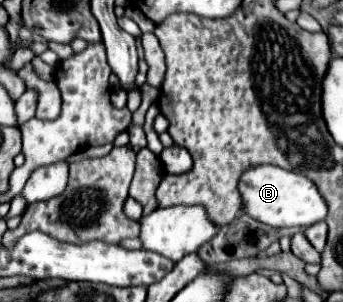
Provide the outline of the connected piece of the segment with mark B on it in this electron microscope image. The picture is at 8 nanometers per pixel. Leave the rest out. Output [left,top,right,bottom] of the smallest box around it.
[239,164,327,228]

